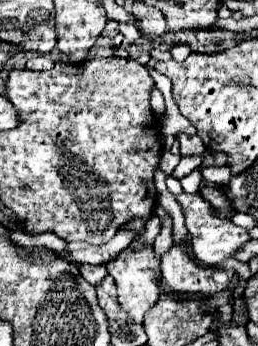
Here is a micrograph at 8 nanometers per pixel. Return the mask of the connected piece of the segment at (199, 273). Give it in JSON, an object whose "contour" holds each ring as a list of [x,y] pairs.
{"contour":[[[179,245],[161,255],[161,271],[165,293],[201,293],[203,297],[227,289],[235,275],[235,271],[197,267]]]}

